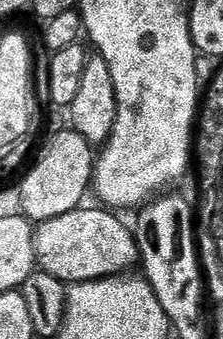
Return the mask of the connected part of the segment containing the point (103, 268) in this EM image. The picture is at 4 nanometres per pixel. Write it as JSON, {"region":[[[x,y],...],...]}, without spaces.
{"region":[[[82,205],[76,211],[43,219],[36,224],[33,240],[37,267],[51,273],[51,277],[60,283],[72,285],[92,279],[107,279],[138,262],[137,241],[130,224],[128,227],[123,220],[116,219],[121,217],[112,210],[89,206]]]}

